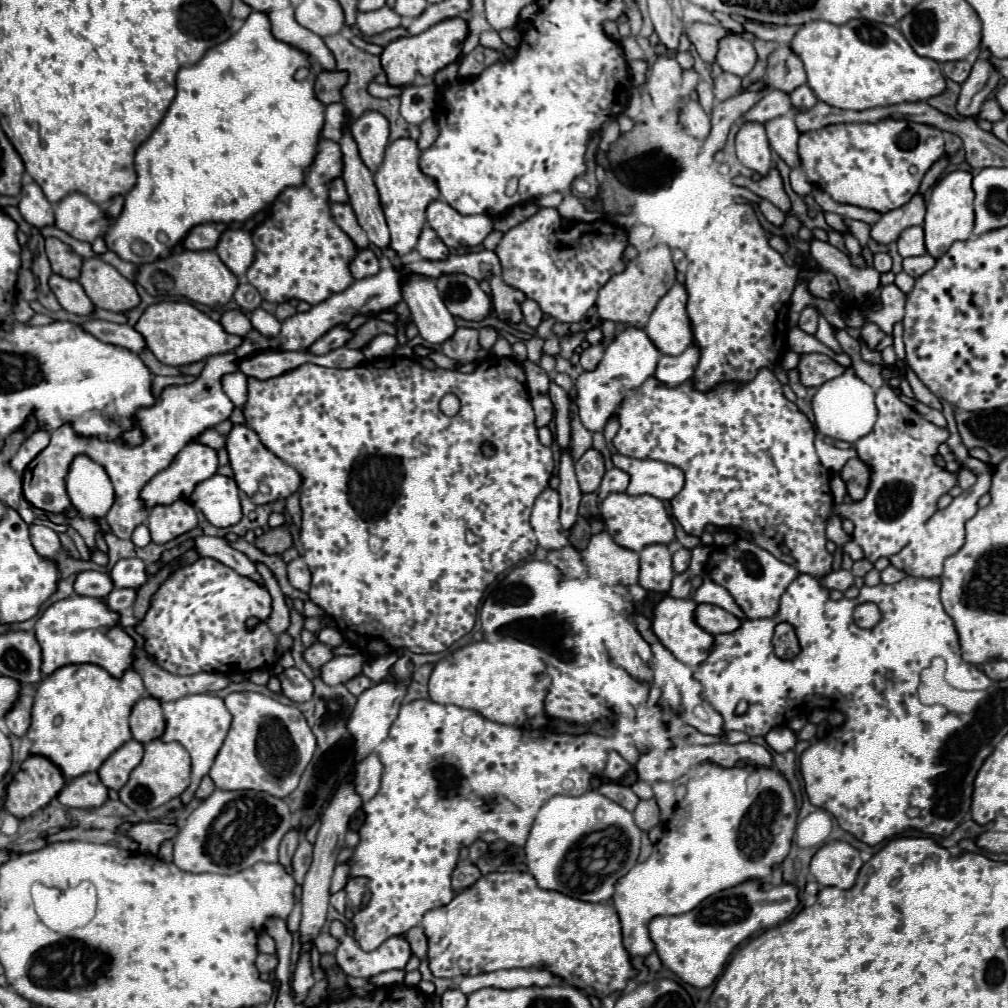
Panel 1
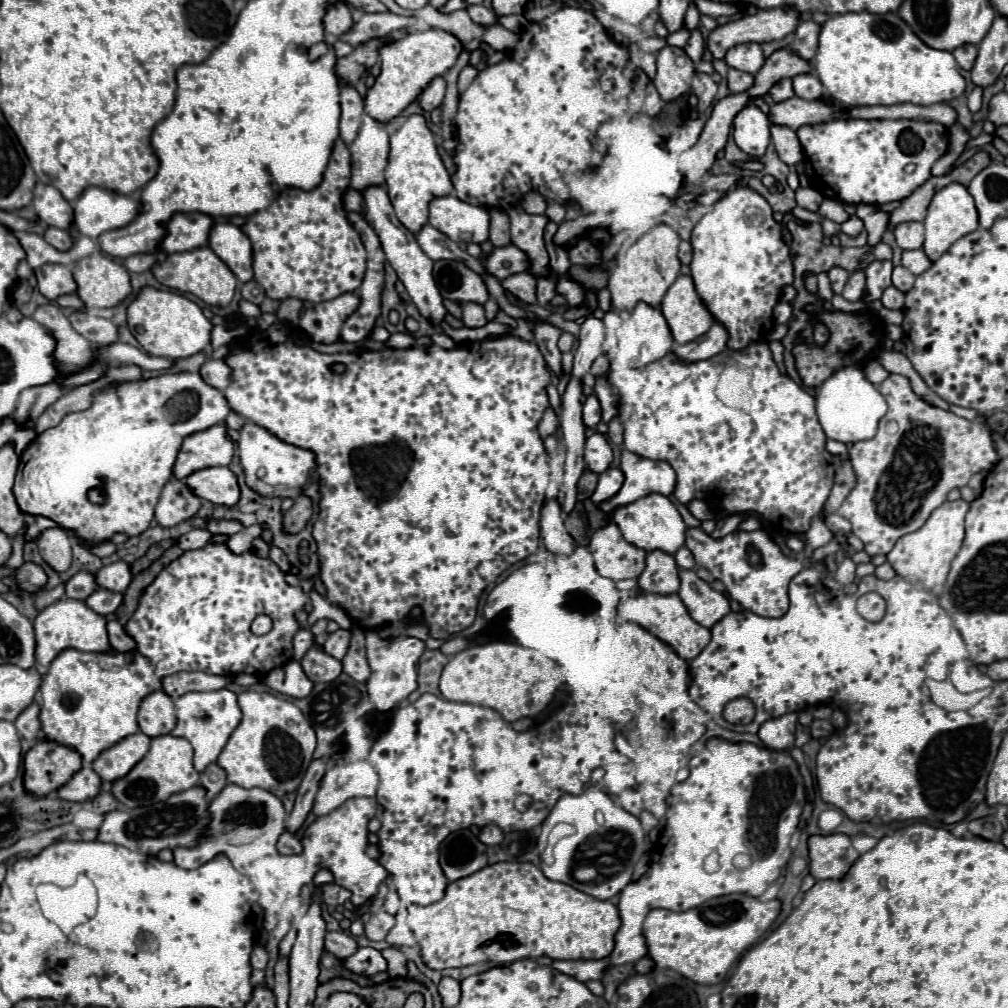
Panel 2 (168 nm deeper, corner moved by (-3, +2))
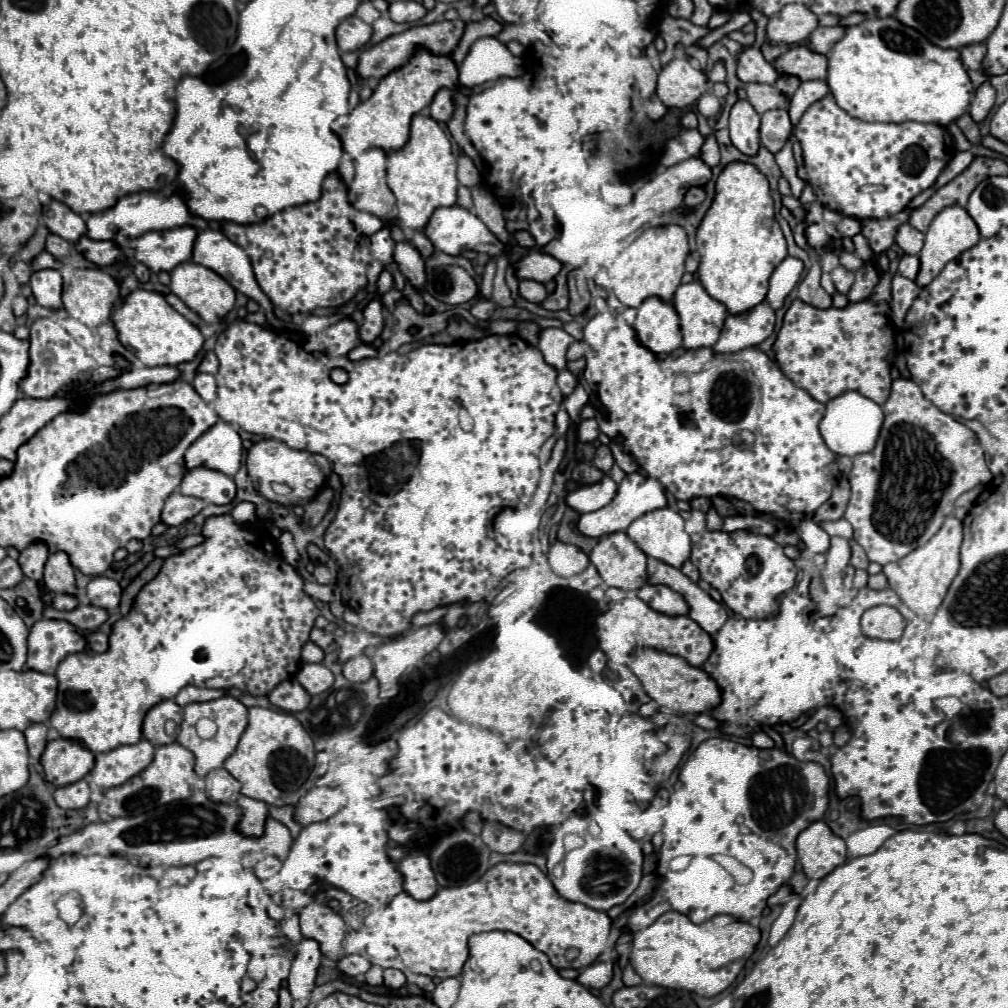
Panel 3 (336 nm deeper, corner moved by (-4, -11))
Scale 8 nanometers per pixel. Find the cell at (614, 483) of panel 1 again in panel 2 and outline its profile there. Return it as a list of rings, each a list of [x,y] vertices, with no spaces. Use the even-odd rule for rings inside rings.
[[[618,468],[604,470],[600,474],[600,478],[598,478],[598,486],[596,486],[594,494],[592,494],[592,502],[600,504],[600,502],[612,498],[622,488],[622,482],[624,482],[624,474]]]

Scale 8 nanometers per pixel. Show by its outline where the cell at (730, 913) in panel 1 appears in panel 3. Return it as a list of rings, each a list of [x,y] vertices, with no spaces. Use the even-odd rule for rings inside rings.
[[[677,911],[663,913],[653,925],[637,931],[631,943],[631,963],[649,985],[687,989],[701,997],[715,997],[725,991],[755,953],[761,939],[759,927],[739,921],[733,915],[715,915],[695,925]]]

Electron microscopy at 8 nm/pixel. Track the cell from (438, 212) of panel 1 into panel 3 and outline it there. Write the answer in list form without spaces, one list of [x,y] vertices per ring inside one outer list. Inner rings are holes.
[[[459,205],[435,209],[423,233],[431,239],[435,249],[447,255],[463,255],[465,251],[477,251],[477,253],[487,253],[489,257],[495,257],[503,253],[503,243],[483,225],[483,221],[475,213],[469,213],[469,209],[463,209]]]

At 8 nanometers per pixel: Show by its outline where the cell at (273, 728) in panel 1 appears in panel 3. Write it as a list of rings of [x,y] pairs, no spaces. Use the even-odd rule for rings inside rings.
[[[251,707],[249,725],[241,735],[237,749],[233,751],[233,755],[227,757],[223,767],[241,783],[241,793],[245,797],[281,807],[281,805],[297,805],[297,801],[305,793],[303,785],[311,775],[313,763],[315,763],[313,739],[291,713]]]

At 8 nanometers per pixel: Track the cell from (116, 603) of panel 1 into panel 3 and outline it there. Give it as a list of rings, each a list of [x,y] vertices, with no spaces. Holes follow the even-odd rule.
[[[79,605],[73,611],[49,611],[49,615],[53,619],[65,619],[81,631],[93,631],[109,619],[107,611],[103,611],[101,607],[93,607],[93,605]]]

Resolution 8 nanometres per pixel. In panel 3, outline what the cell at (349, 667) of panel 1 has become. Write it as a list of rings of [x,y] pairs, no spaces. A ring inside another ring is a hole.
[[[303,663],[295,677],[309,695],[319,695],[333,685],[333,673],[321,663]]]

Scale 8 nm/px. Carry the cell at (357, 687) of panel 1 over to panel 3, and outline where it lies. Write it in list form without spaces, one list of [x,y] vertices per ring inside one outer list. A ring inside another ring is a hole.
[[[359,655],[349,659],[343,665],[343,675],[351,681],[351,683],[365,683],[373,677],[373,663],[367,655]]]

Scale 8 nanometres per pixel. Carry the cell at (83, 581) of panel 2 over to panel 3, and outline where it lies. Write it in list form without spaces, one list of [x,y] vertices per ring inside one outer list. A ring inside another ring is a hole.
[[[67,593],[53,595],[53,607],[59,611],[73,611],[77,605],[79,605],[79,601],[75,595],[67,595]]]

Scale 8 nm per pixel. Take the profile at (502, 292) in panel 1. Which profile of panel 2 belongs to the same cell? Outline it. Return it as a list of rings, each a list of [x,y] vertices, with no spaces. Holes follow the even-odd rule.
[[[520,272],[520,274],[512,274],[510,278],[506,278],[502,282],[502,286],[506,290],[510,290],[518,300],[522,300],[524,304],[532,304],[536,302],[536,278],[530,272]]]

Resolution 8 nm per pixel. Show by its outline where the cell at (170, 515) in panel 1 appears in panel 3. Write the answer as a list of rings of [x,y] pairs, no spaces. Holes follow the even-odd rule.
[[[173,491],[169,499],[165,501],[165,507],[161,511],[161,521],[167,527],[177,527],[189,519],[193,519],[201,509],[205,507],[203,499],[197,497],[187,497],[179,491]]]

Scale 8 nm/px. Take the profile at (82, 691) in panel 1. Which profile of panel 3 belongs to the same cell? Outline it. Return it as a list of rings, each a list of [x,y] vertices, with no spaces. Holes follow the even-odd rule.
[[[221,515],[221,517],[211,517],[211,519],[205,521],[203,535],[205,535],[205,541],[201,545],[185,549],[181,555],[173,555],[173,557],[165,559],[165,565],[159,571],[159,575],[153,581],[149,581],[139,591],[139,595],[135,597],[131,613],[127,617],[119,619],[113,625],[109,649],[105,653],[73,653],[73,655],[67,655],[59,663],[59,667],[55,671],[55,677],[59,681],[57,701],[55,701],[57,709],[49,717],[49,725],[53,729],[57,729],[63,739],[79,741],[91,753],[99,755],[99,753],[111,751],[111,749],[115,749],[119,745],[139,743],[139,739],[143,737],[141,735],[141,725],[143,725],[145,713],[153,705],[157,705],[157,703],[161,703],[165,699],[173,699],[179,693],[179,689],[183,689],[185,685],[197,685],[197,687],[207,687],[207,689],[231,689],[231,687],[237,687],[237,689],[241,689],[241,691],[245,691],[249,695],[267,695],[283,679],[289,679],[299,671],[299,667],[301,667],[301,647],[307,643],[309,631],[315,625],[315,617],[321,613],[317,609],[315,601],[305,595],[301,575],[291,565],[285,563],[285,559],[281,557],[281,553],[277,549],[275,539],[267,535],[265,527],[257,529],[257,525],[237,525],[231,519],[231,515]]]

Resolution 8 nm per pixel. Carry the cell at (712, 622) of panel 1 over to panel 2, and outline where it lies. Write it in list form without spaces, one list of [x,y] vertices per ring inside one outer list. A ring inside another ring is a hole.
[[[680,570],[678,596],[686,604],[690,616],[706,628],[712,628],[730,612],[726,594],[716,592],[708,582],[698,578],[694,570]]]

